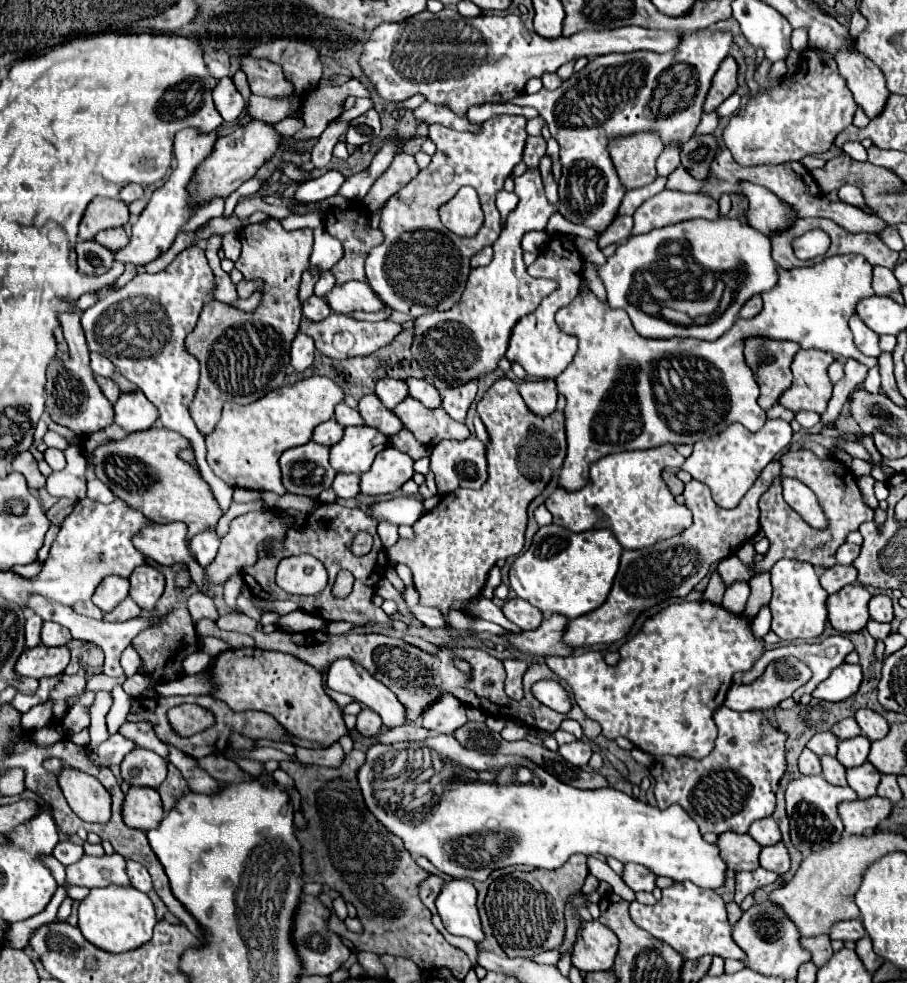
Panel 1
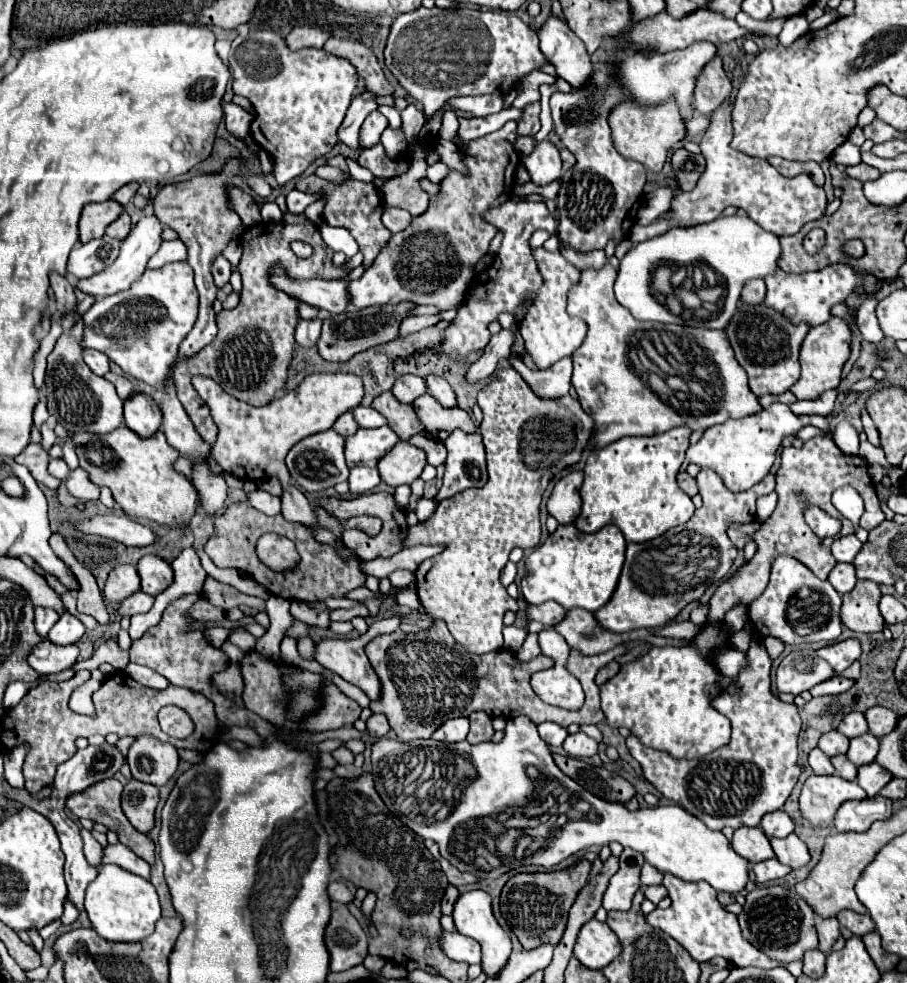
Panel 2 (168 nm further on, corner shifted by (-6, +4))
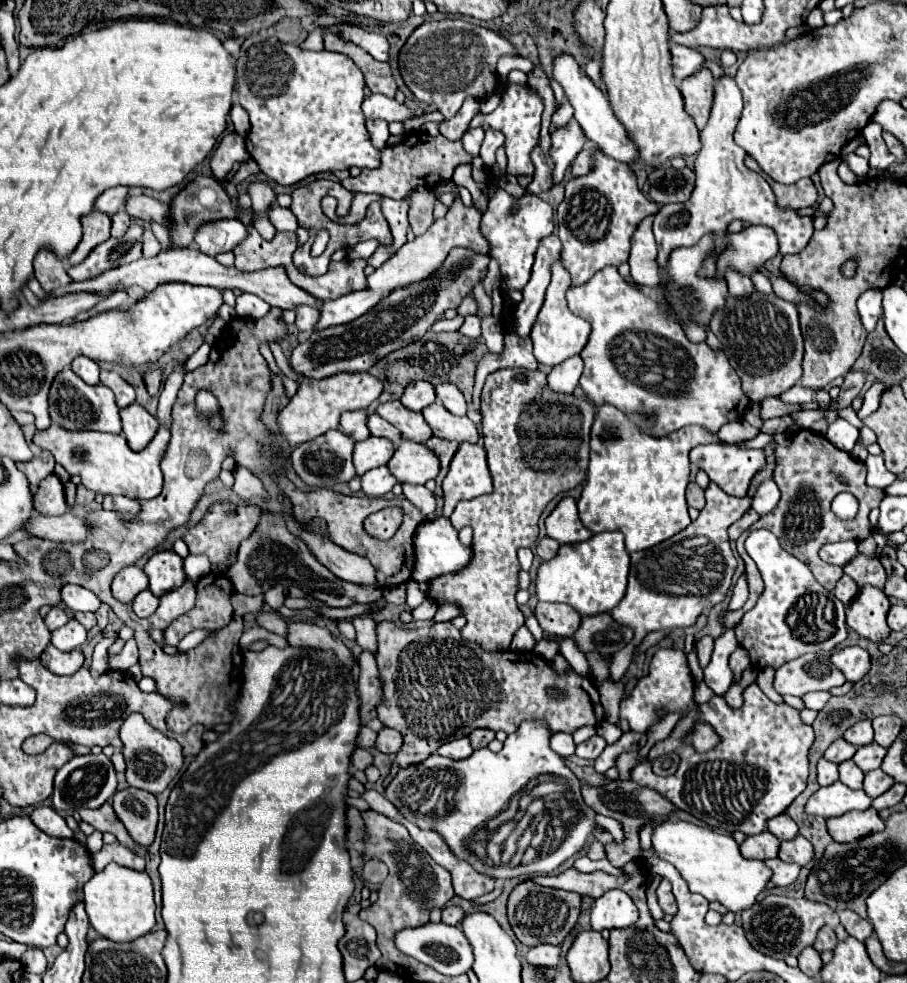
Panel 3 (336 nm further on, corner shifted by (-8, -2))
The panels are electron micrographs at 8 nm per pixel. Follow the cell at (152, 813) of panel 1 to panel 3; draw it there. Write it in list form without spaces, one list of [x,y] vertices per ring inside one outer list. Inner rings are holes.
[[[125,788],[115,792],[111,804],[131,838],[143,848],[151,846],[157,828],[157,798],[145,790]]]

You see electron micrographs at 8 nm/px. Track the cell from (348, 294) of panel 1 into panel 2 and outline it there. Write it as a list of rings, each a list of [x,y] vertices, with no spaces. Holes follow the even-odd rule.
[[[273,264],[269,270],[269,282],[277,290],[285,292],[287,296],[305,302],[313,308],[327,310],[329,314],[341,314],[349,308],[349,296],[347,296],[347,284],[363,274],[363,266],[355,268],[345,280],[293,280],[287,276],[283,266]]]

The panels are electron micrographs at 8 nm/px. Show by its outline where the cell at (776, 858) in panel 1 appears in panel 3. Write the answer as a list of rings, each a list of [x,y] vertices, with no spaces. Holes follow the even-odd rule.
[[[795,836],[795,840],[781,842],[779,858],[783,862],[793,862],[793,864],[799,864],[799,866],[807,866],[813,860],[813,846],[807,838]]]

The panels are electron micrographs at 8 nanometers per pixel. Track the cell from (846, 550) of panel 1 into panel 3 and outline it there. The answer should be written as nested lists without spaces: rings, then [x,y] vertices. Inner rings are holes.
[[[835,542],[835,544],[825,544],[819,550],[821,560],[835,564],[835,566],[845,566],[849,560],[853,560],[859,554],[857,542]]]

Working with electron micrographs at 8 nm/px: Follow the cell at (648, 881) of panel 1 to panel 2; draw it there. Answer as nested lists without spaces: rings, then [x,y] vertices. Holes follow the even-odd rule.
[[[623,850],[619,856],[619,872],[613,874],[609,886],[603,894],[601,906],[605,910],[627,912],[631,908],[631,900],[639,890],[639,870],[643,866],[643,854],[635,850]]]

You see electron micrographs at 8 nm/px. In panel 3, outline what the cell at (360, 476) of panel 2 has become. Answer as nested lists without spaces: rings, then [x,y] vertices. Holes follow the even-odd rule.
[[[379,466],[379,468],[369,470],[361,476],[361,492],[365,496],[373,496],[373,498],[387,494],[395,484],[397,484],[397,480],[387,470],[387,466]]]

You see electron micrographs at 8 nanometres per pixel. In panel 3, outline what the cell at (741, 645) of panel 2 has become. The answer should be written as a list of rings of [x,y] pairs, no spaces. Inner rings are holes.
[[[739,646],[739,648],[731,654],[731,658],[729,658],[729,666],[731,666],[735,678],[741,678],[741,672],[743,672],[749,664],[751,664],[749,654],[747,654],[745,648],[741,648],[741,646]]]

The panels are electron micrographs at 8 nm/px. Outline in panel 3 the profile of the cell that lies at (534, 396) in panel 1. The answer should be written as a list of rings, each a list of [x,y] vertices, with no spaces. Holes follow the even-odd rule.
[[[571,356],[569,360],[565,360],[563,364],[555,366],[547,374],[549,390],[561,392],[561,394],[573,394],[575,386],[579,384],[581,370],[583,370],[583,360],[579,356]]]

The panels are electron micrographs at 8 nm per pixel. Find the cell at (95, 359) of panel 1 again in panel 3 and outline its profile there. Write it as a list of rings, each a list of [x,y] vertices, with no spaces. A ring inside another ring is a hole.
[[[77,356],[71,364],[73,372],[77,372],[77,376],[81,376],[87,384],[97,384],[99,382],[99,364],[91,358],[85,356]]]

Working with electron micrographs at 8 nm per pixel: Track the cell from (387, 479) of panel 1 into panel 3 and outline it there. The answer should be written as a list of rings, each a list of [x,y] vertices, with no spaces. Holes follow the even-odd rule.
[[[403,440],[387,468],[401,484],[425,484],[439,474],[439,460],[425,444]]]

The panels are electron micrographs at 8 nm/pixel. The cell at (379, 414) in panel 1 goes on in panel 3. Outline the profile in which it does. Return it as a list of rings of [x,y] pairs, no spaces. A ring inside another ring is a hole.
[[[399,400],[397,402],[385,402],[379,404],[377,414],[383,416],[389,424],[393,424],[399,432],[403,440],[411,440],[411,442],[427,442],[433,432],[429,428],[429,424],[425,422],[421,412],[413,412],[413,410],[405,410]]]

